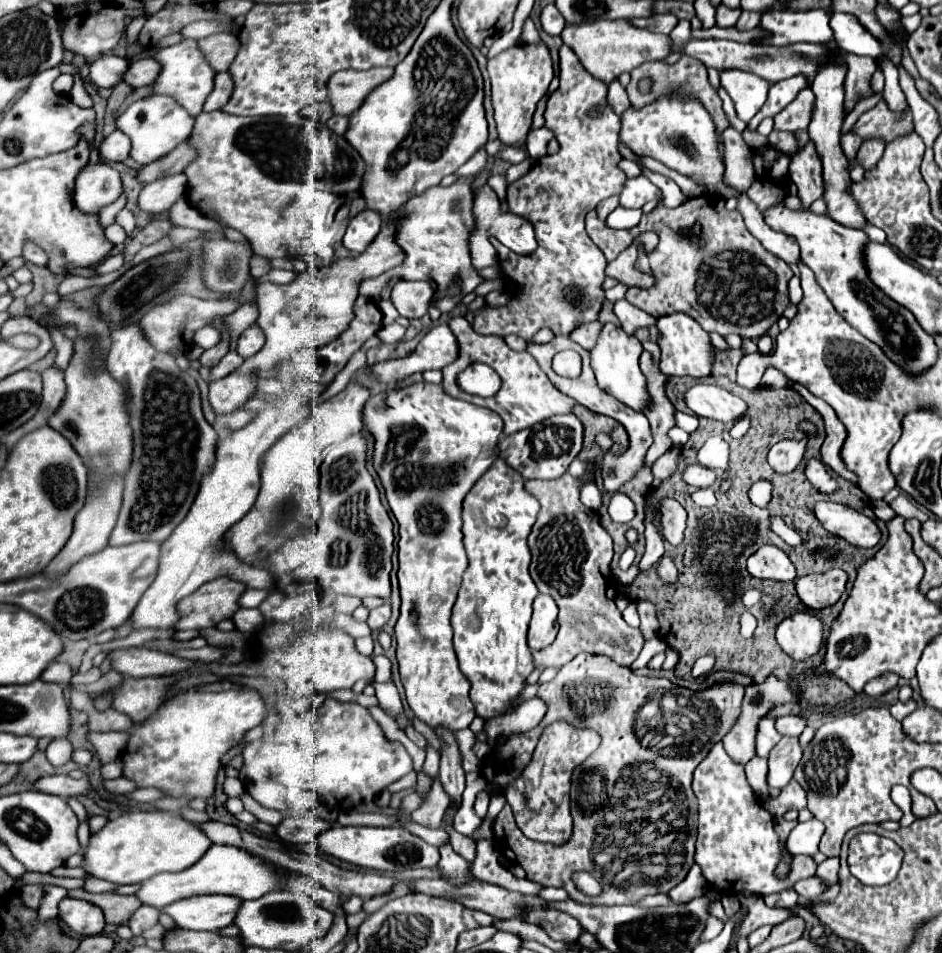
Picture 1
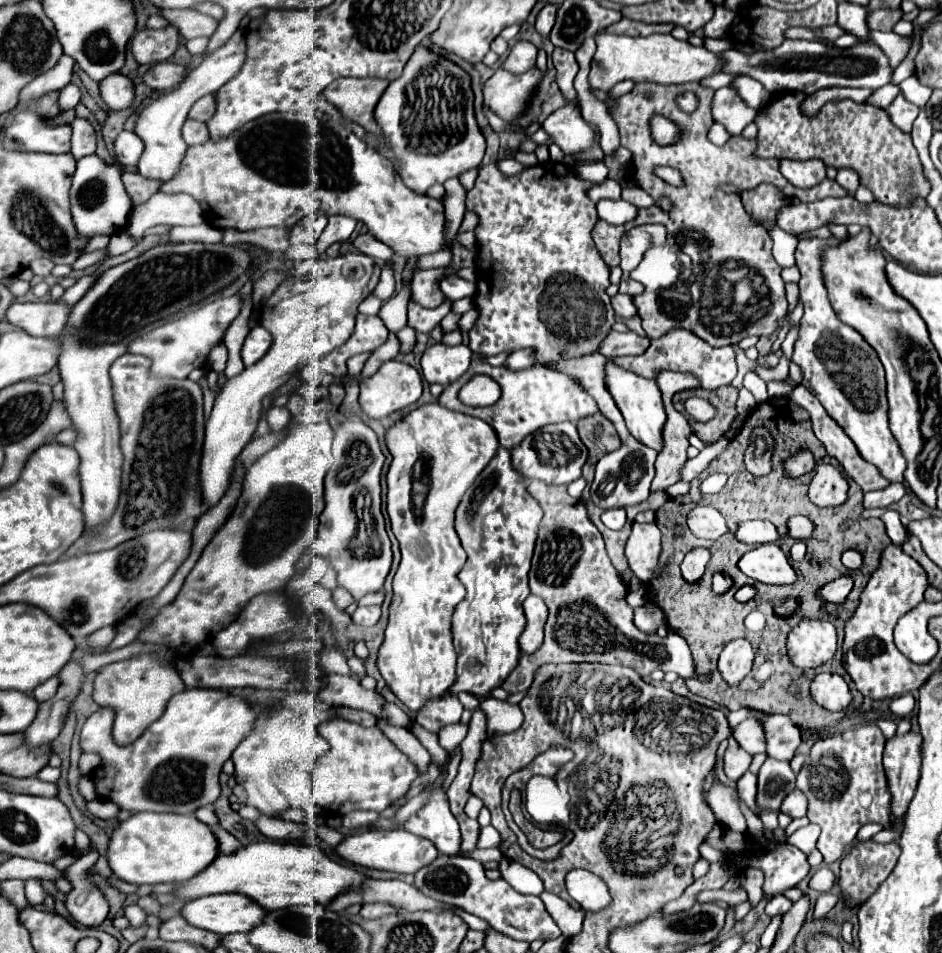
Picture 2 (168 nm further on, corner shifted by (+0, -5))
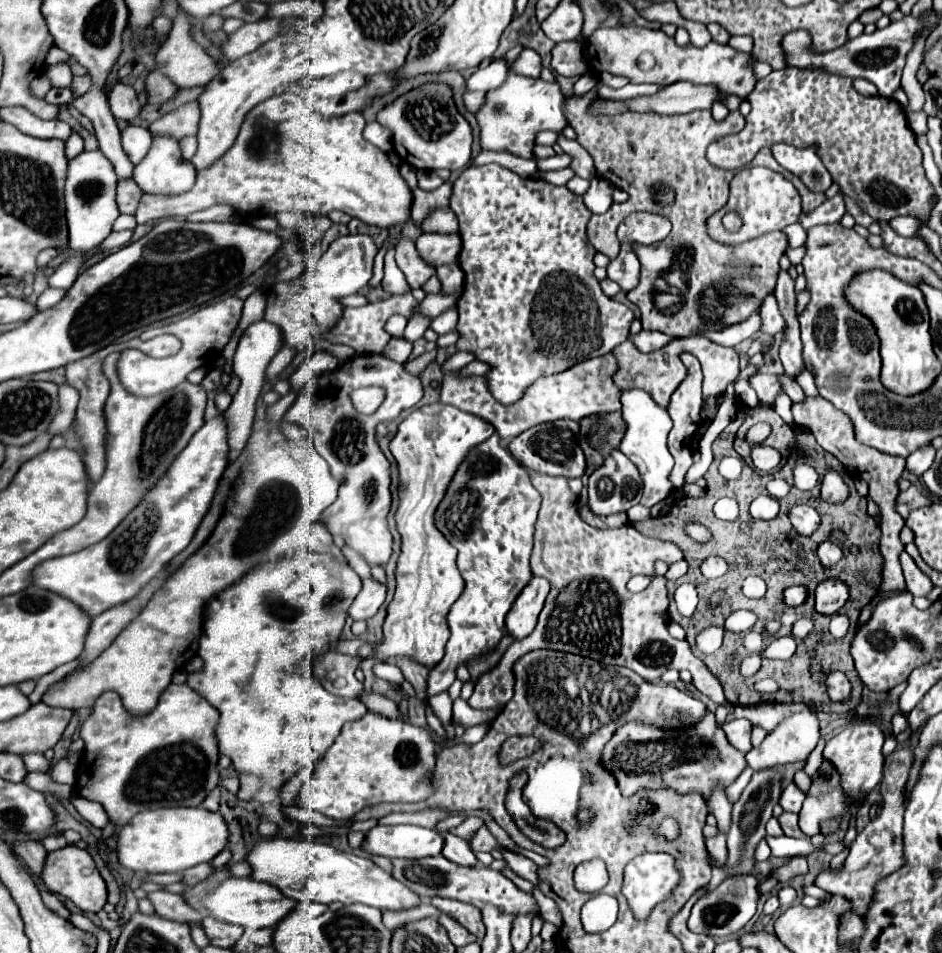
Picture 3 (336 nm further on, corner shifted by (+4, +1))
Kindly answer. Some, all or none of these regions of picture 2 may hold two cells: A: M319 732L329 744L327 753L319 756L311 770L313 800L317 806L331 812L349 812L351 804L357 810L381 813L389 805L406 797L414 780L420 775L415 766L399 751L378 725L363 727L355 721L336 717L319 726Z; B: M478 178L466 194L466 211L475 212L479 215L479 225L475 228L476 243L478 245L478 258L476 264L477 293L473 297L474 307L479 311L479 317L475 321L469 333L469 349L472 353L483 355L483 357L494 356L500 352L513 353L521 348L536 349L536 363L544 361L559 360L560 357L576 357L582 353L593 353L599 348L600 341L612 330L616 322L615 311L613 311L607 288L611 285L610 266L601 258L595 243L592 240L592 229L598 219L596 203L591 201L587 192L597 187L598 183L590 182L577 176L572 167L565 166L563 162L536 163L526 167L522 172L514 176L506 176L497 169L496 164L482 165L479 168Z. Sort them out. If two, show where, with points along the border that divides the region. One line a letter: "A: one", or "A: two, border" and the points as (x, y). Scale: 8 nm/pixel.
A: one
B: one

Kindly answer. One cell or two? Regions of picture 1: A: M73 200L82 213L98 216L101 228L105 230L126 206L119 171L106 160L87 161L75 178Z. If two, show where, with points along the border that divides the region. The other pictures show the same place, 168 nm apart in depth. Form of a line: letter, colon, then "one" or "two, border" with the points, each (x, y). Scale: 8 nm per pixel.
A: two, border (123, 194), (107, 204), (98, 213), (98, 216)

